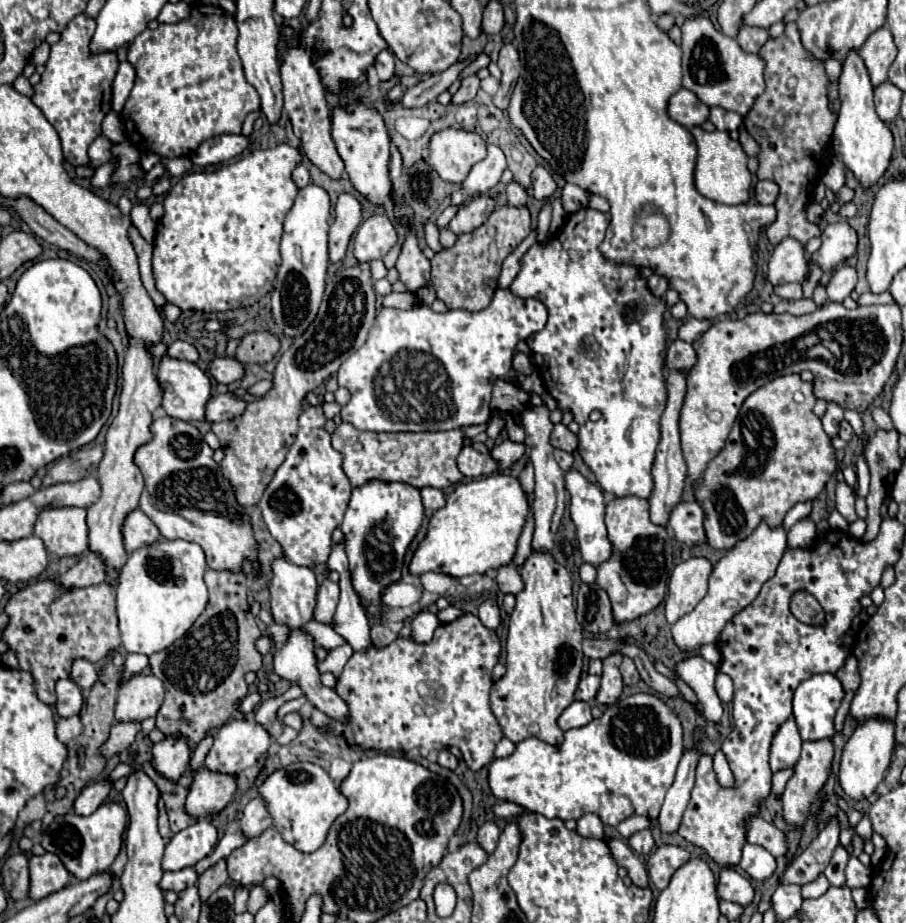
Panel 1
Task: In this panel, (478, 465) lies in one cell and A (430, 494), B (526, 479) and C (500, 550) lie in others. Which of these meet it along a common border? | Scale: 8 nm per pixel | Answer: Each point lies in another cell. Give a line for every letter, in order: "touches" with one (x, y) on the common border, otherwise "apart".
A: apart
B: apart
C: touches (484, 476)

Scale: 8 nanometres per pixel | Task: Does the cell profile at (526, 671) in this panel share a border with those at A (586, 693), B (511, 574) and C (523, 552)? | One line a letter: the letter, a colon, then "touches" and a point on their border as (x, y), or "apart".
A: touches (577, 686)
B: touches (523, 582)
C: touches (525, 561)

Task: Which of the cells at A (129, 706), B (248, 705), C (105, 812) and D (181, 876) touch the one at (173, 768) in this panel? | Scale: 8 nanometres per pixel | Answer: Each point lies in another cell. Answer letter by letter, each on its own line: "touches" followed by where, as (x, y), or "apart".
A: apart
B: apart
C: apart
D: apart

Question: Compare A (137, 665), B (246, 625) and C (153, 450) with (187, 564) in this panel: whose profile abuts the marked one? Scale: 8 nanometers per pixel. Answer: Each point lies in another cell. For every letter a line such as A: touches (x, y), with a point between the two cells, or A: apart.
A: touches (139, 652)
B: touches (194, 621)
C: touches (201, 549)

